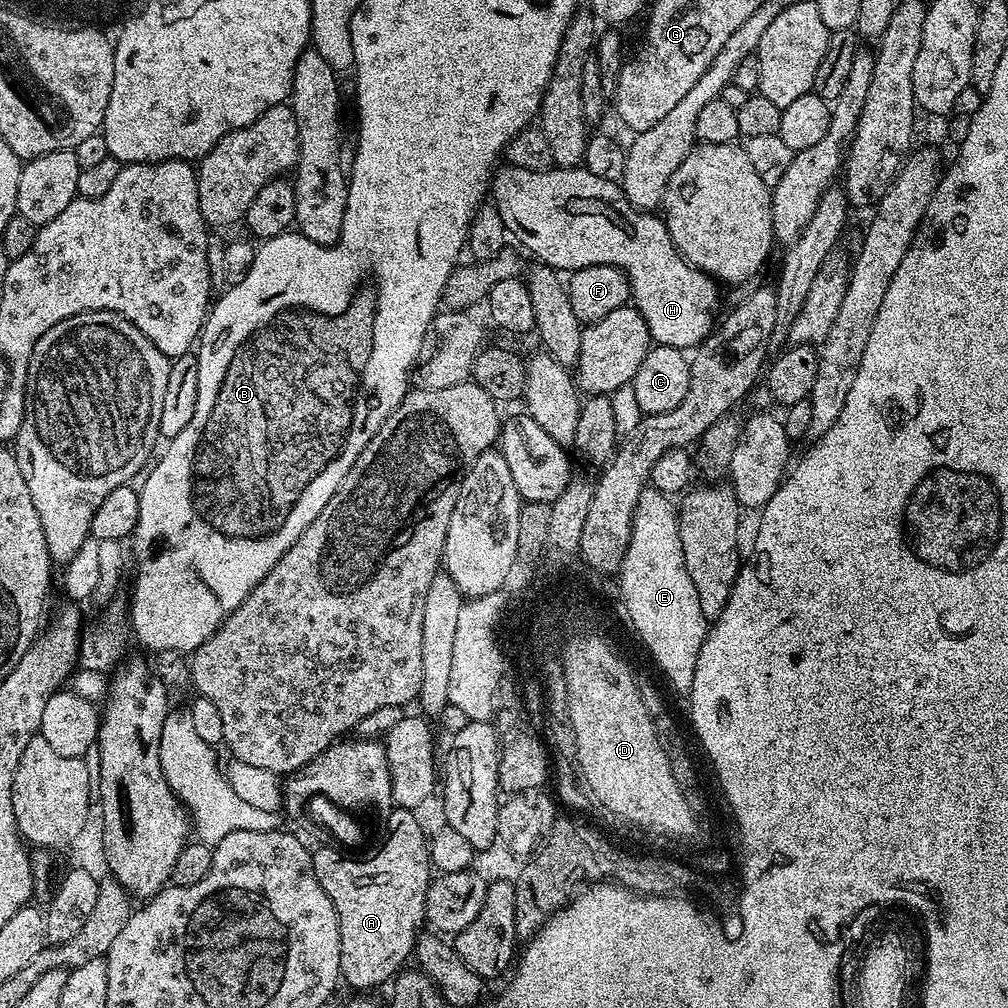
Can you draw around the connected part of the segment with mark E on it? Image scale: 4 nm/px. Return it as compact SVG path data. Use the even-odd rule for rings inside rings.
M644 487L634 510L632 533L623 583L628 611L668 675L684 687L691 680L693 660L710 624L698 606L694 582L690 582L690 574L686 574L680 521L673 501L656 488Z

